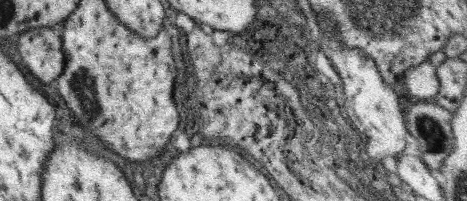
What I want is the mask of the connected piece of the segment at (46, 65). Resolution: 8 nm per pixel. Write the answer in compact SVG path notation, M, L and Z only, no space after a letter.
M35 27L17 38L23 67L42 84L55 83L65 67L59 27Z

